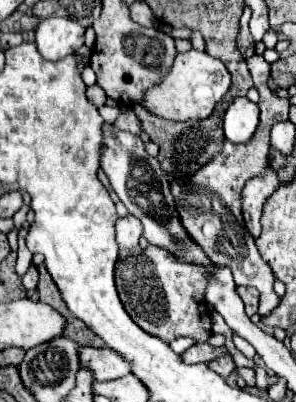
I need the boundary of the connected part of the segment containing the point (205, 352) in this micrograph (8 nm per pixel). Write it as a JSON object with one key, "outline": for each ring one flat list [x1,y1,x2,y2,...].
{"outline":[[198,342,198,344,194,344,192,348,188,348,184,354,180,354,180,358,182,358,186,364,196,364,196,362,210,362,210,360,222,356,222,354,226,354,226,348,224,348,224,346,212,348,212,346,208,346,208,344]]}

